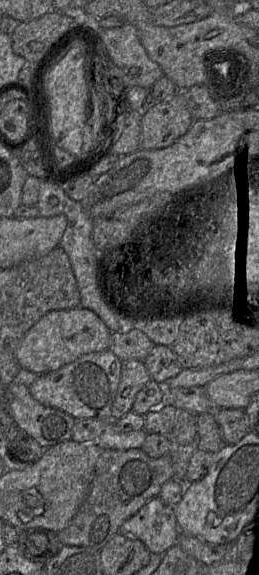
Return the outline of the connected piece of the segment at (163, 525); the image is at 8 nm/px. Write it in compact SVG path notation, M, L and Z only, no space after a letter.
M155 497L144 504L119 528L119 533L140 540L151 554L163 555L177 544L180 531L174 507Z

